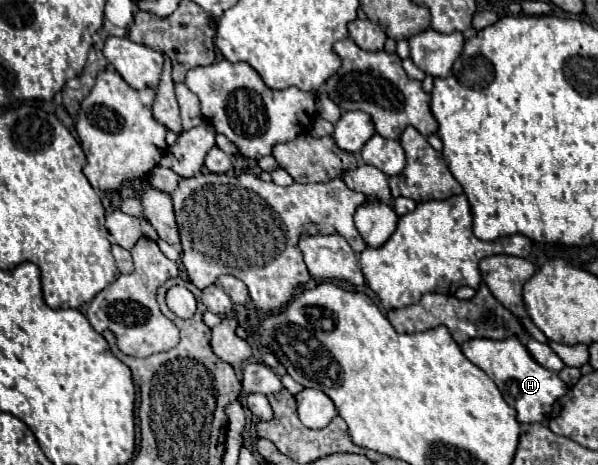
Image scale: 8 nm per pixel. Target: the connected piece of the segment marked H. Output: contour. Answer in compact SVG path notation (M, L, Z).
M506 337L502 341L494 339L470 339L462 345L464 355L478 365L504 393L504 401L516 409L520 423L542 423L548 419L548 411L552 411L552 403L564 395L568 389L566 383L550 369L542 367L532 359L528 349L520 343L520 339Z

